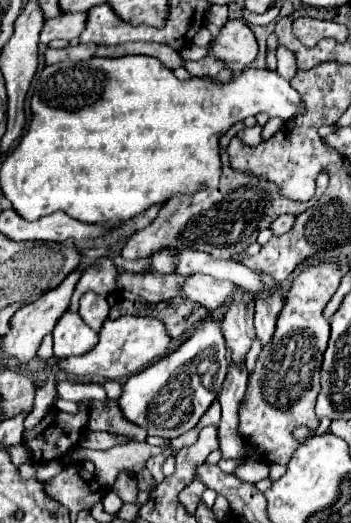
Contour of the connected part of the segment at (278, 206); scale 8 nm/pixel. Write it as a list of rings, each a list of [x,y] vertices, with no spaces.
[[[228,134],[220,138],[220,156],[222,156],[222,176],[216,190],[204,190],[196,192],[196,196],[188,196],[188,200],[172,200],[172,204],[164,204],[160,208],[156,220],[152,220],[144,230],[134,232],[124,248],[122,256],[126,260],[138,260],[146,258],[152,252],[160,248],[196,248],[206,254],[210,254],[214,260],[222,258],[234,258],[242,254],[250,244],[256,242],[256,236],[262,228],[268,228],[280,214],[284,212],[296,212],[296,210],[308,210],[326,190],[328,186],[328,172],[322,170],[316,178],[316,198],[310,202],[296,202],[286,198],[280,188],[262,178],[252,176],[250,172],[238,172],[230,166],[228,160]]]

